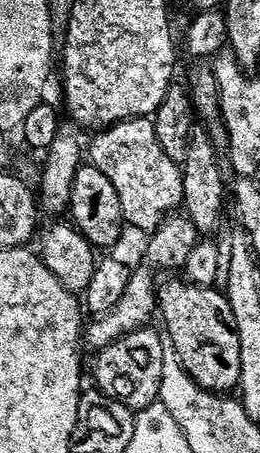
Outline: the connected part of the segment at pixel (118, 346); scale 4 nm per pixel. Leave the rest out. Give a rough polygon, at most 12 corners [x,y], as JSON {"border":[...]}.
{"border":[[134,329],[96,354],[96,388],[141,411],[158,398],[160,330]]}

